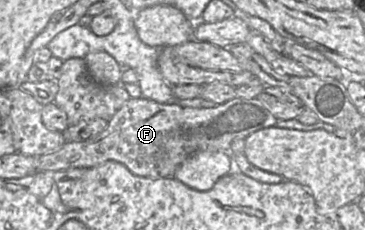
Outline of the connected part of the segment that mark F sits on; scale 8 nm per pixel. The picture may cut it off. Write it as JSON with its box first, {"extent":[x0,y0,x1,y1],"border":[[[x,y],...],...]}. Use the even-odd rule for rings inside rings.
{"extent":[37,97,277,178],"border":[[[144,97],[130,98],[109,120],[108,126],[97,137],[80,142],[66,142],[60,149],[37,157],[37,171],[62,171],[72,168],[93,168],[107,161],[125,165],[133,174],[149,178],[173,177],[175,171],[191,156],[203,151],[228,151],[236,139],[275,126],[277,118],[258,99],[235,97],[212,108],[183,107],[162,104]]]}

